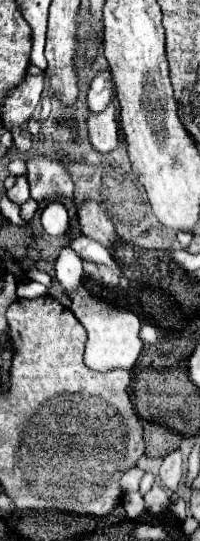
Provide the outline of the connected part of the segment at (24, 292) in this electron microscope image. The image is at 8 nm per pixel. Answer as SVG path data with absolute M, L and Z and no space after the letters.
M32 280L21 283L18 285L18 298L31 300L45 295L45 293L41 293L40 287L38 282Z

